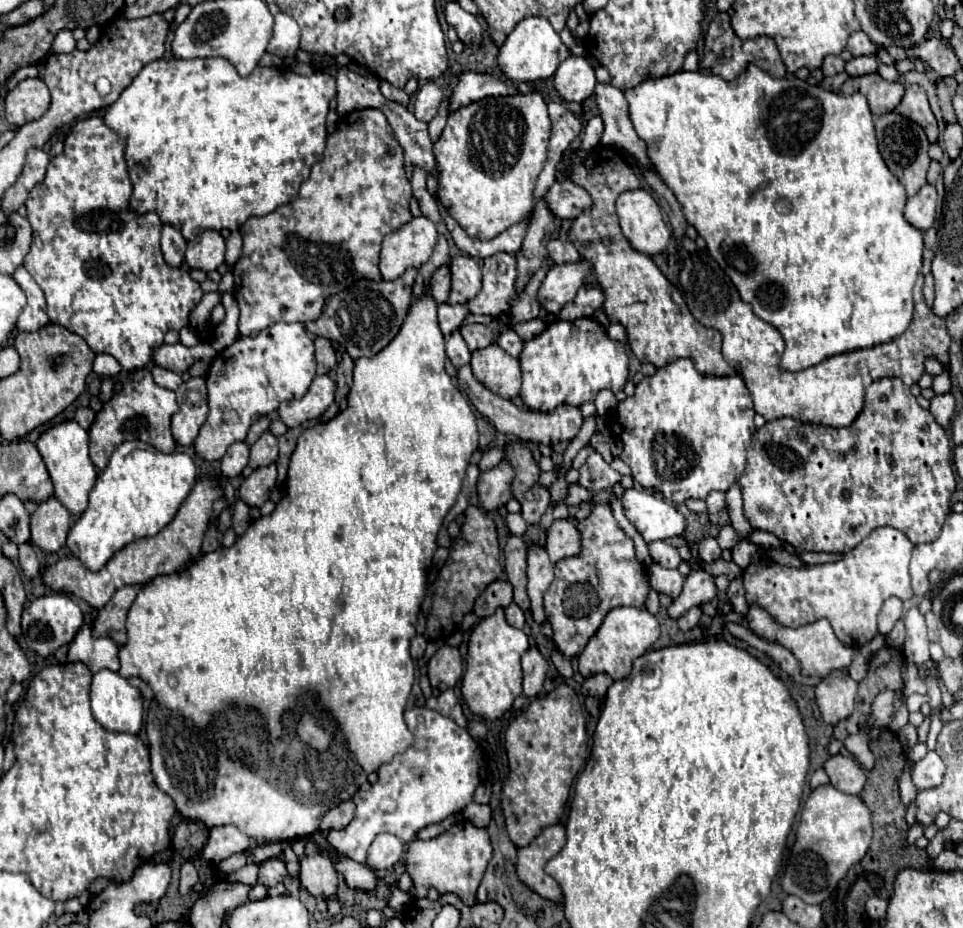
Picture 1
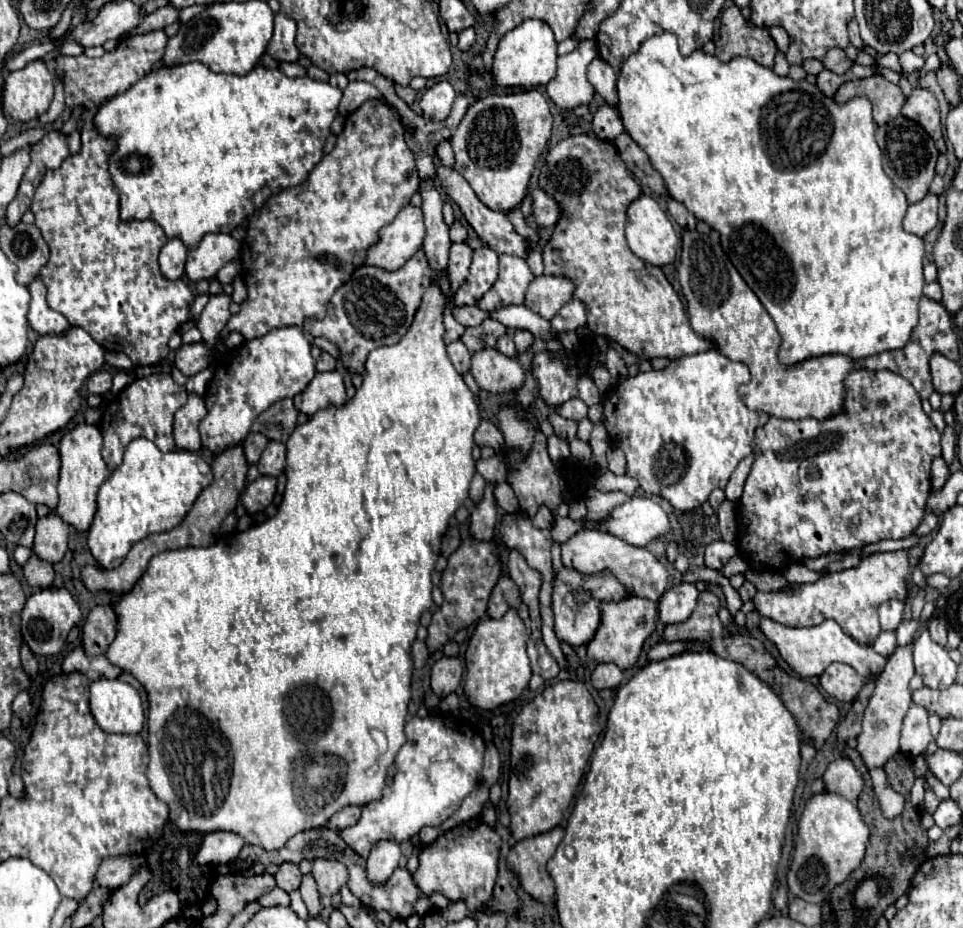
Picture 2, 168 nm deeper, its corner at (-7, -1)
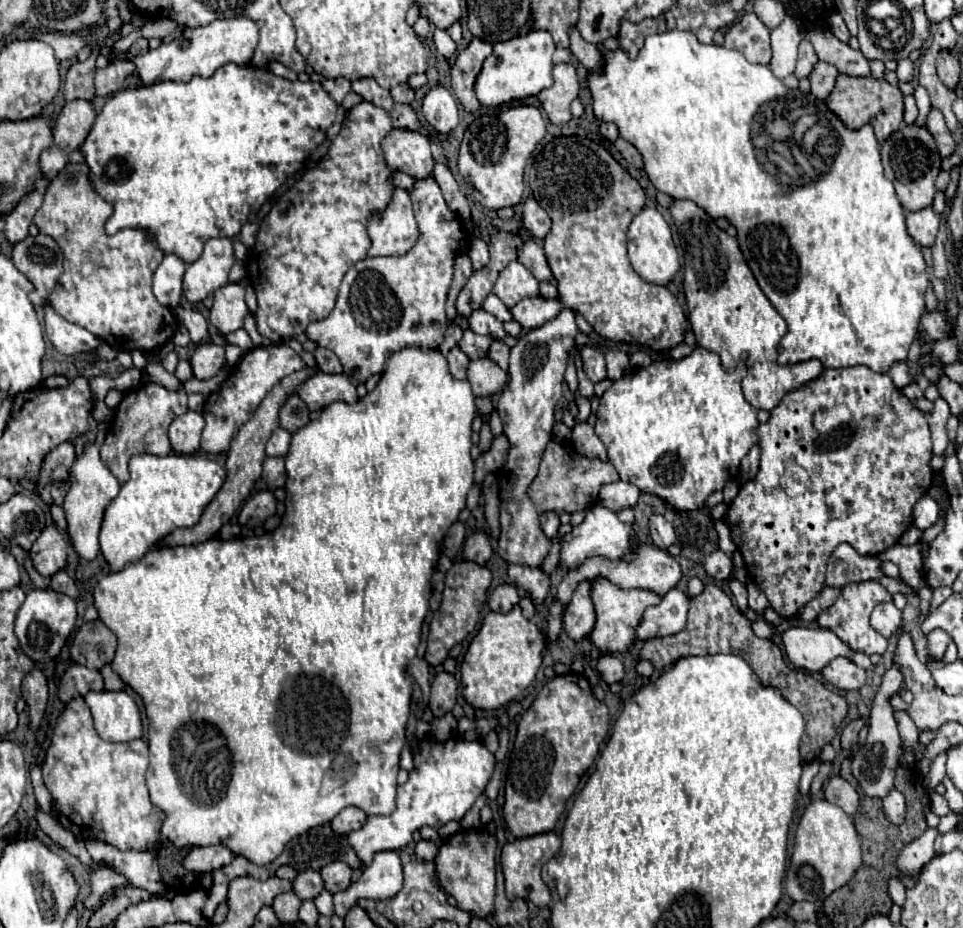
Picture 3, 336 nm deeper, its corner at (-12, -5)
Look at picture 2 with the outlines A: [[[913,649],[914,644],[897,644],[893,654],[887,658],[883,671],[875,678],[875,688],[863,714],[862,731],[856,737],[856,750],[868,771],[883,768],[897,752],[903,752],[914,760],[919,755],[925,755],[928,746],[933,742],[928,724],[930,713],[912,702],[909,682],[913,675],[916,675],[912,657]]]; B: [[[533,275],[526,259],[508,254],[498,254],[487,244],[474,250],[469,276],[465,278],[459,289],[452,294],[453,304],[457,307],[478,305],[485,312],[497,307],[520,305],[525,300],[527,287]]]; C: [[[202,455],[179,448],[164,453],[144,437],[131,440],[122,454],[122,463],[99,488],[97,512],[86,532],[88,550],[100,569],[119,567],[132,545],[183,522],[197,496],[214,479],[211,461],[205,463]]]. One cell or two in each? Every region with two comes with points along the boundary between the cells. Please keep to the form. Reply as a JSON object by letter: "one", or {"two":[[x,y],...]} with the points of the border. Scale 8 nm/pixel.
{"A":{"two":[[912,702],[902,718],[899,738],[900,751]]},"B":{"two":[[499,254],[496,279],[480,297],[477,302],[478,304]]},"C":"one"}

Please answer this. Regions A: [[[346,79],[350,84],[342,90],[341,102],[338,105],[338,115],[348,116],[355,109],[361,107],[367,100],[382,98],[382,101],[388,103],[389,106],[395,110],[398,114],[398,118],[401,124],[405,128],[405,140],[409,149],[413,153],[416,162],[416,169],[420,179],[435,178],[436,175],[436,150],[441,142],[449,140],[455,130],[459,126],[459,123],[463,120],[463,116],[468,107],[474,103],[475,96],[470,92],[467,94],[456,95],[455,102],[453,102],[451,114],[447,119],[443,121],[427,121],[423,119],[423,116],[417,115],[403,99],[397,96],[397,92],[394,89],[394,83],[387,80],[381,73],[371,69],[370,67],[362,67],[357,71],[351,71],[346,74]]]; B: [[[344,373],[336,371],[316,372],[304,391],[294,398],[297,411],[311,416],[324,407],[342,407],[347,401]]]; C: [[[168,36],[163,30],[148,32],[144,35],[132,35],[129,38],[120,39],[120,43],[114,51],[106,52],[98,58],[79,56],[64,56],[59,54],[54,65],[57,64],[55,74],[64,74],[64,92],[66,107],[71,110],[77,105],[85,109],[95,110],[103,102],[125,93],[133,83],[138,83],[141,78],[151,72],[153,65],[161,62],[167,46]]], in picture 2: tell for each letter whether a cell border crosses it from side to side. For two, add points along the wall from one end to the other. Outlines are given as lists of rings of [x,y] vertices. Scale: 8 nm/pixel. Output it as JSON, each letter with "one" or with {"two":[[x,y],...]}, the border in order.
{"A":{"two":[[350,82],[355,80],[369,82],[379,92],[381,97]]},"B":"one","C":"one"}

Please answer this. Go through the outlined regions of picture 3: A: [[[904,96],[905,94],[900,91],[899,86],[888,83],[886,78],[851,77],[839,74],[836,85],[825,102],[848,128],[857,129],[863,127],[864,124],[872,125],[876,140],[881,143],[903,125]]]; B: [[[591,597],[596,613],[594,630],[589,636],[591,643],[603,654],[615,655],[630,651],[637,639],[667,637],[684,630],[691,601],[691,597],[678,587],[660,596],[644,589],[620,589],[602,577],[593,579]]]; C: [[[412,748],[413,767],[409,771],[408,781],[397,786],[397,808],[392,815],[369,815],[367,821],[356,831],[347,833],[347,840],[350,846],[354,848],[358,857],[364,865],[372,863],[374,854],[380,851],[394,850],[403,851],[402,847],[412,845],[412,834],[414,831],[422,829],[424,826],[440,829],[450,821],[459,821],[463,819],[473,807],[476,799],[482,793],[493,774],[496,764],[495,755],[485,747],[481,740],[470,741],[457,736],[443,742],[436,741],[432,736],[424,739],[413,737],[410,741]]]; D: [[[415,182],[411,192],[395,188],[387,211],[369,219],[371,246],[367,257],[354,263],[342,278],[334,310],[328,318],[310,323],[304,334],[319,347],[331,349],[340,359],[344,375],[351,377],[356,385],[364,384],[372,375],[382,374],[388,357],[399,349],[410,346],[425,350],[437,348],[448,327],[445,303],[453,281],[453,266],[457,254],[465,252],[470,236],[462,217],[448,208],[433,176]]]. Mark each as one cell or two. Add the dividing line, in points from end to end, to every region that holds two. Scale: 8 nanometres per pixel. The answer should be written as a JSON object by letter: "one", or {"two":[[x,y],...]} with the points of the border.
{"A":"one","B":{"two":[[661,596],[656,604],[650,606],[643,613],[641,621],[635,629],[637,638]]},"C":"one","D":{"two":[[409,192],[413,215],[419,230],[419,236],[415,243],[401,256],[367,257]]}}

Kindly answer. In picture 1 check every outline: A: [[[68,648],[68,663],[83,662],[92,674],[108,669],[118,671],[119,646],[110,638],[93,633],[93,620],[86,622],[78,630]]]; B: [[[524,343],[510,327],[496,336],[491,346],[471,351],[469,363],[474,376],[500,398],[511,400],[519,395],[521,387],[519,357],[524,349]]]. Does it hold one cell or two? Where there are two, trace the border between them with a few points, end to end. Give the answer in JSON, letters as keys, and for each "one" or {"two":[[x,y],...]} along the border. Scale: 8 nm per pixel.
{"A":"one","B":{"two":[[495,341],[507,353],[518,359]]}}

